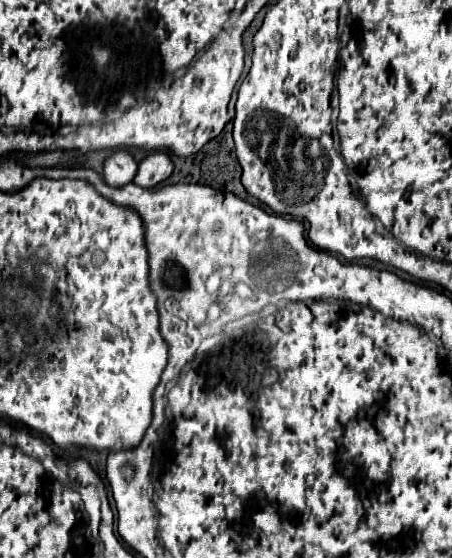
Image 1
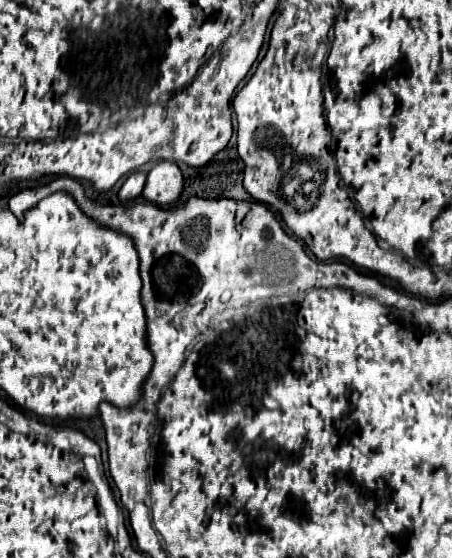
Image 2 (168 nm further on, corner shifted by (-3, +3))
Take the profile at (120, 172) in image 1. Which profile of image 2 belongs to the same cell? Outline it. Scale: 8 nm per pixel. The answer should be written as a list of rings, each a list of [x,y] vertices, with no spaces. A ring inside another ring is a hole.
[[[136,172],[136,174],[130,174],[124,182],[124,186],[120,188],[118,192],[118,198],[120,202],[134,202],[142,196],[142,190],[144,190],[144,182],[146,182],[146,176],[142,172]]]

